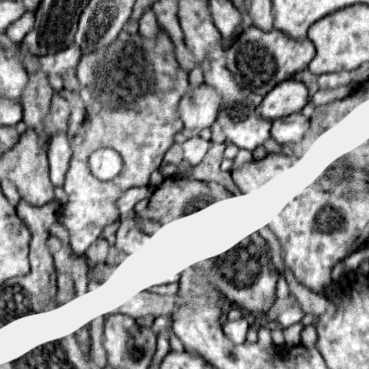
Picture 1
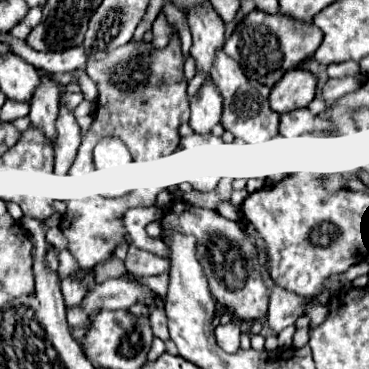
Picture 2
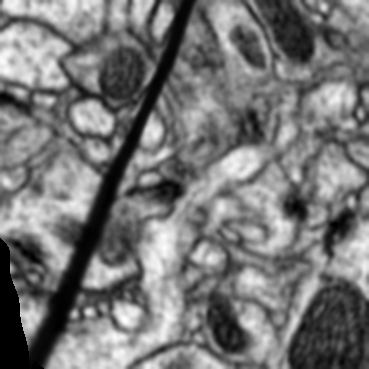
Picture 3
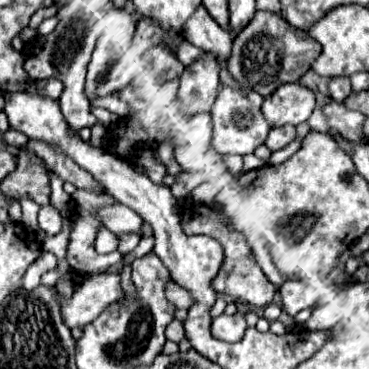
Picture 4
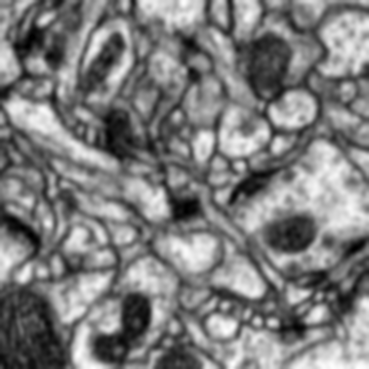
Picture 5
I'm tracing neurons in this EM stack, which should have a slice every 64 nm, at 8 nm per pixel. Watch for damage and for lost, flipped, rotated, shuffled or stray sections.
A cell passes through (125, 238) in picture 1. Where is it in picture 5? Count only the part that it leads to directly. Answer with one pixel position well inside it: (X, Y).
(122, 327)

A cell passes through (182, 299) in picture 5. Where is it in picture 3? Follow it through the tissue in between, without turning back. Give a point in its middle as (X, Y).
(192, 275)

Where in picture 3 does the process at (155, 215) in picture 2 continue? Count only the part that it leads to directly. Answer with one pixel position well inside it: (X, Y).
(224, 207)

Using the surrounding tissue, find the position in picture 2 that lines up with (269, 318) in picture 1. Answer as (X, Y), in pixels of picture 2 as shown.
(261, 324)

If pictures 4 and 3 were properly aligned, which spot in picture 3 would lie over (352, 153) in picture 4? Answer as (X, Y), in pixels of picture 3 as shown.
(30, 167)

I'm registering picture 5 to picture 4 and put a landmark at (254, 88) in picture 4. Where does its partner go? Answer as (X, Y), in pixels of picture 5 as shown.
(259, 93)

